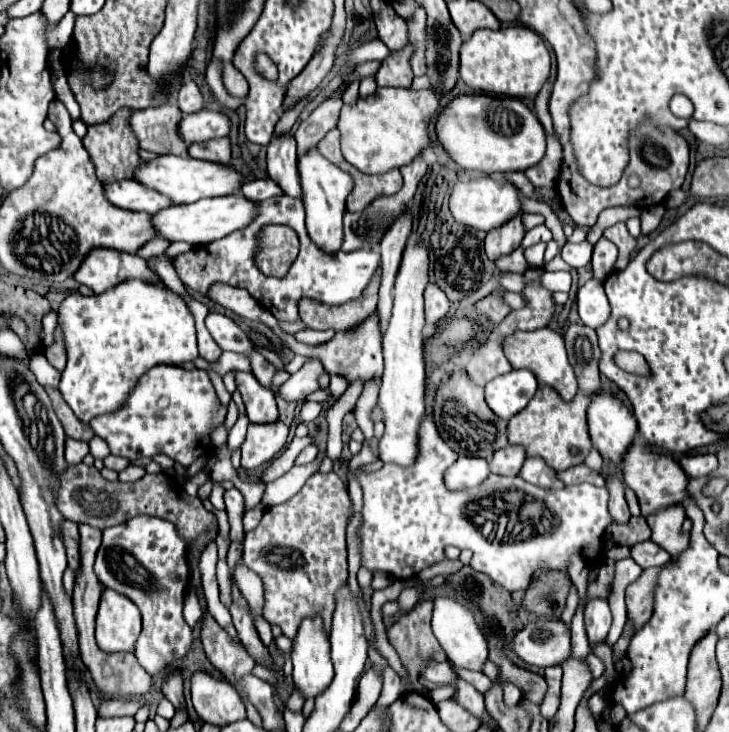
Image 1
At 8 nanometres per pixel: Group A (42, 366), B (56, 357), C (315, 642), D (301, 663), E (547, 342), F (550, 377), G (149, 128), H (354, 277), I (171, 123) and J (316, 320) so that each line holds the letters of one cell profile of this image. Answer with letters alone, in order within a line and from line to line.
A
B
C D
E F
G I
H
J

